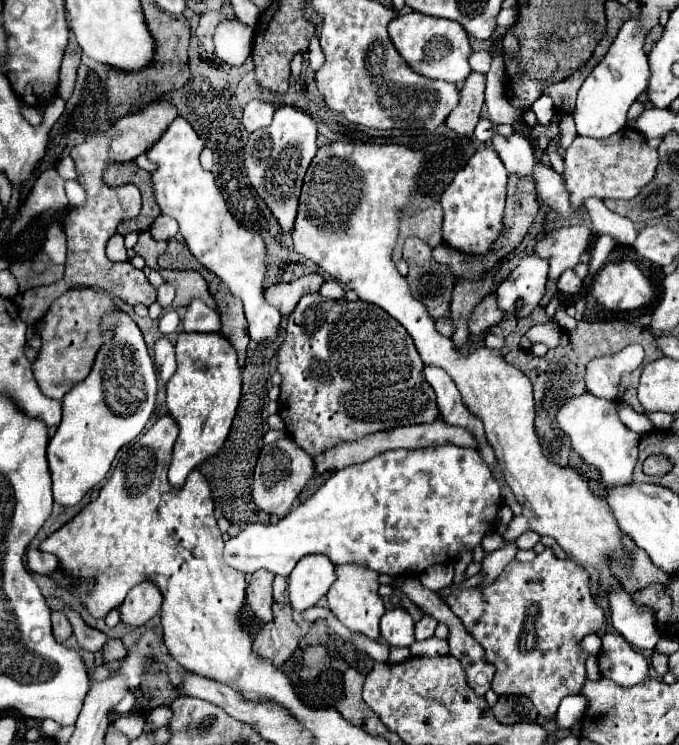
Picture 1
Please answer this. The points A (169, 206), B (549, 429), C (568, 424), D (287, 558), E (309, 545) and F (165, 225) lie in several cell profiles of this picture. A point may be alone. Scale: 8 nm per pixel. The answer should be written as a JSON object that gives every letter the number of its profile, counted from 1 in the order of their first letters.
{"A":1,"B":2,"C":3,"D":4,"E":4,"F":5}

